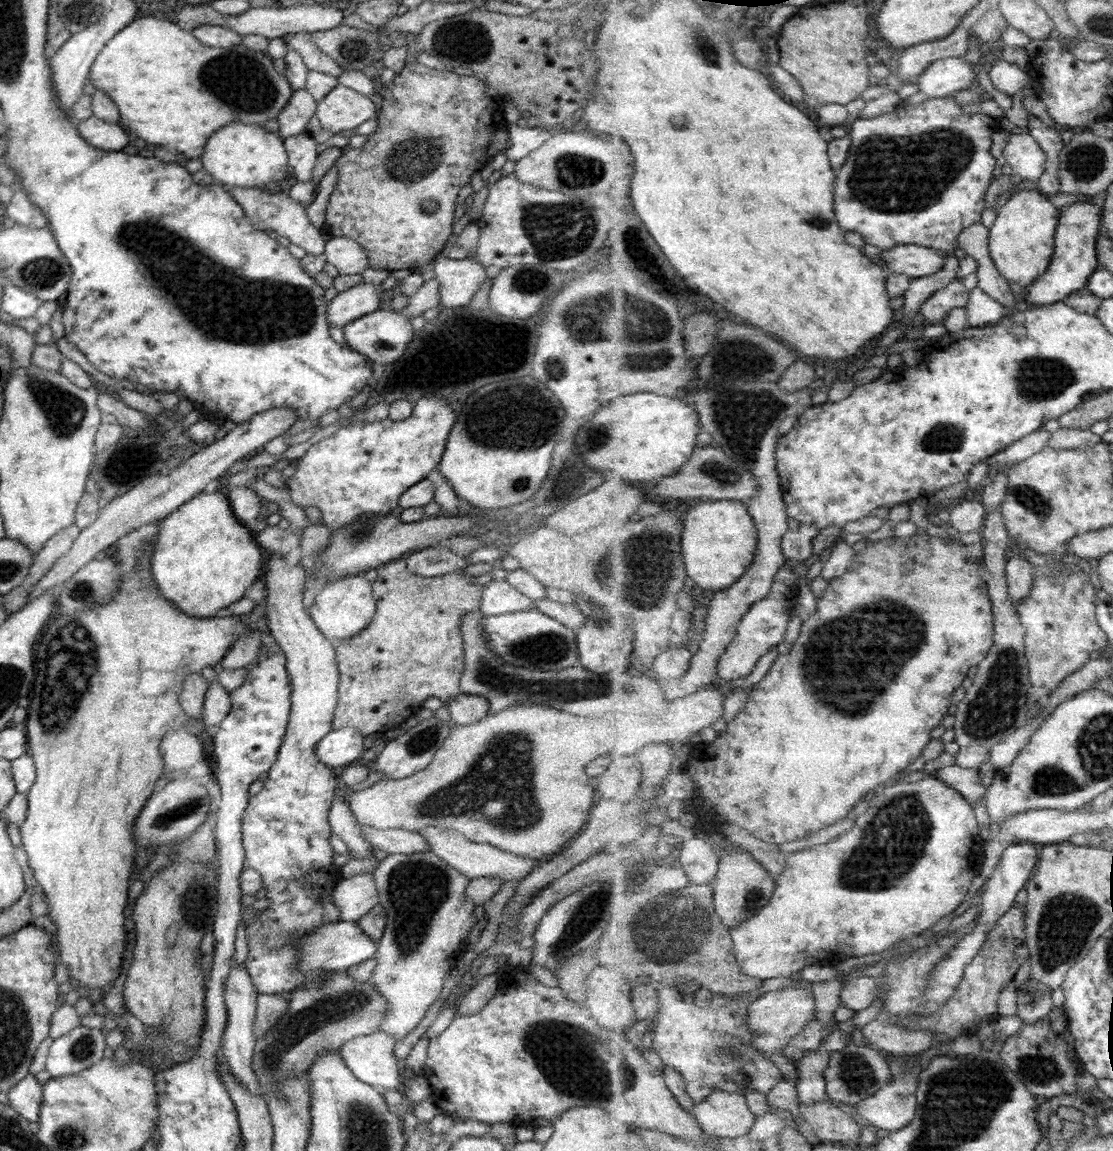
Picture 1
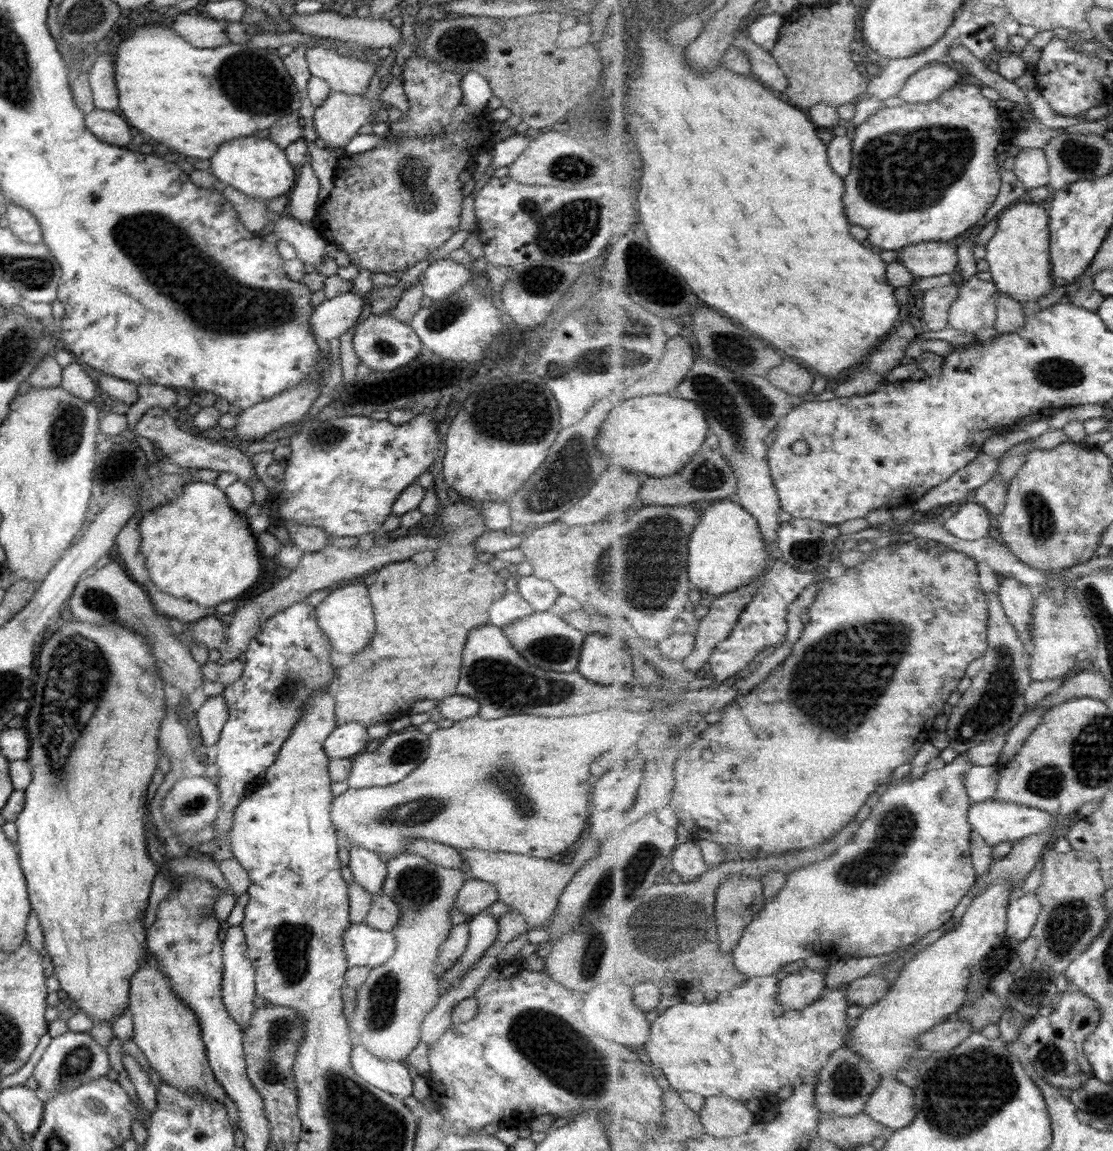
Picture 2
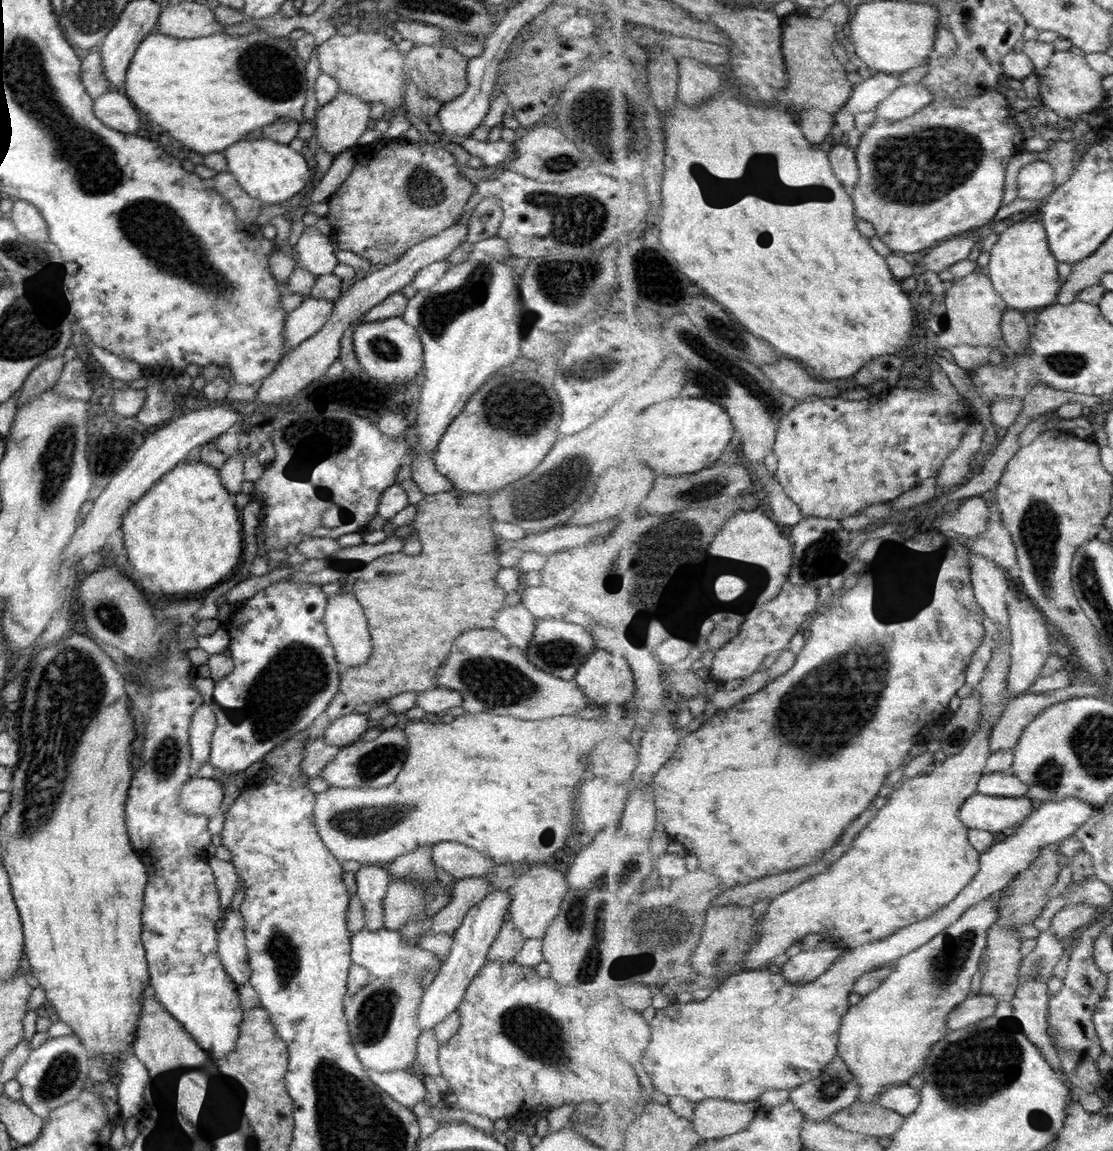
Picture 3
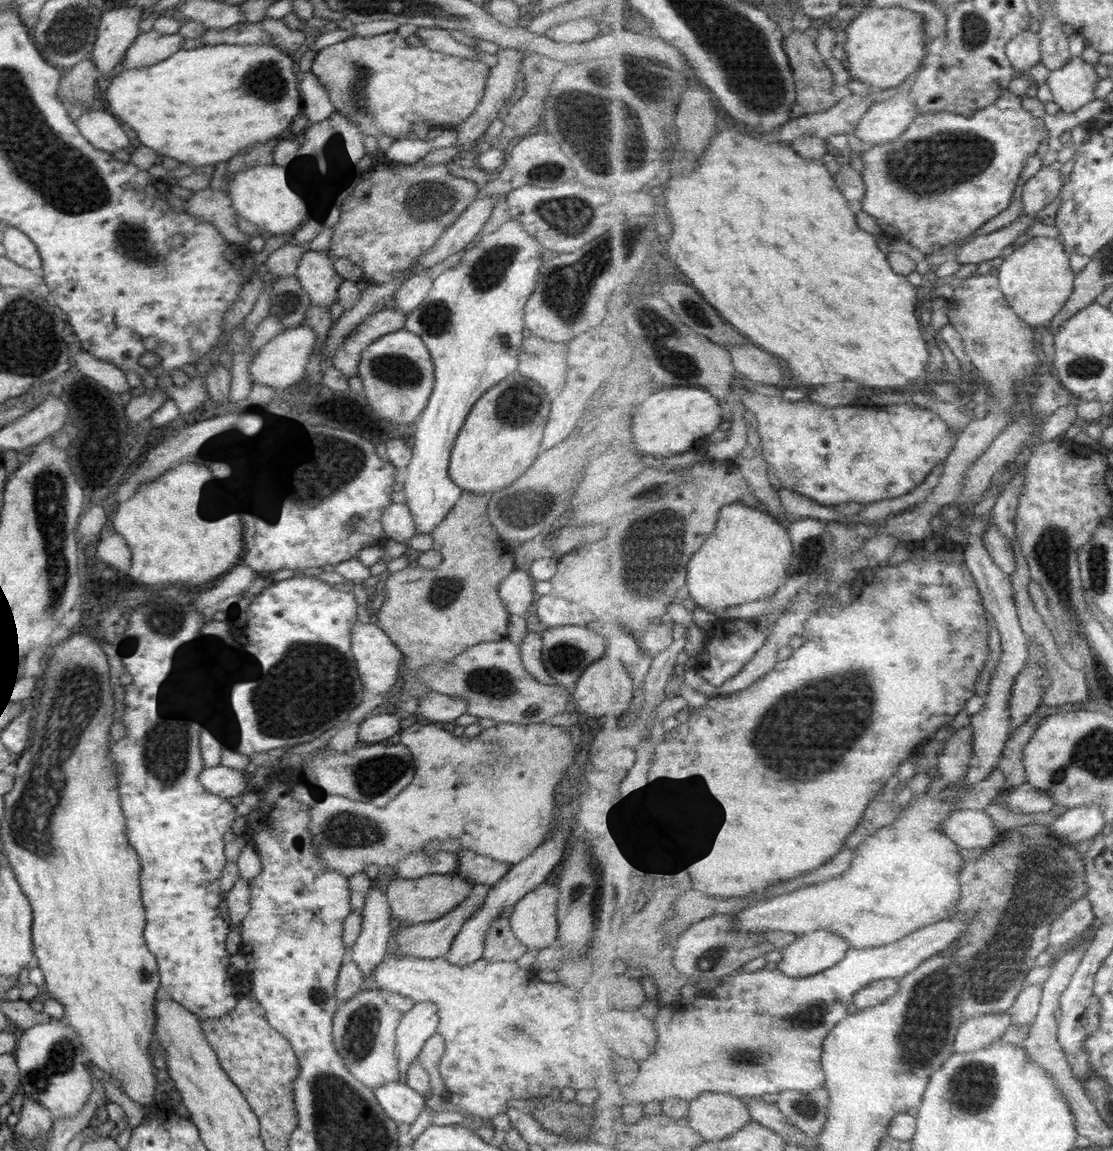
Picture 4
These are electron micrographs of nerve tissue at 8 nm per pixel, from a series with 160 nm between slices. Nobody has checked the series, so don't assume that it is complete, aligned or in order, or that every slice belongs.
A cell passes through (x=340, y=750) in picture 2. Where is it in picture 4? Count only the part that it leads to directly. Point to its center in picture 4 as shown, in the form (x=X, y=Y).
(x=379, y=726)

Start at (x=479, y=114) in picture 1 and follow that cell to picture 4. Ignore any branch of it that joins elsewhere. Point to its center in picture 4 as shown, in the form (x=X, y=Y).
(x=395, y=211)

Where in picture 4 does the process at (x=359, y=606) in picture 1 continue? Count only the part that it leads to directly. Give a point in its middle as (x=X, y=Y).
(x=377, y=659)

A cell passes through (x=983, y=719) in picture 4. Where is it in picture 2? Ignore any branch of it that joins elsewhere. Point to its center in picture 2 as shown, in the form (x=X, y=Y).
(x=911, y=864)

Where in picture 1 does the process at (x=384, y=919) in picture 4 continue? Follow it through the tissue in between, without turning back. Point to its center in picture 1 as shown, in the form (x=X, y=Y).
(x=343, y=825)

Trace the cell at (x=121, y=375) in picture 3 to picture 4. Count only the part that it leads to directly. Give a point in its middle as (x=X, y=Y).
(x=114, y=379)

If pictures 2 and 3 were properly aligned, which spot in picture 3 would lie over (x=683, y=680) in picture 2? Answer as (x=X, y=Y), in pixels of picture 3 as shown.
(x=684, y=688)

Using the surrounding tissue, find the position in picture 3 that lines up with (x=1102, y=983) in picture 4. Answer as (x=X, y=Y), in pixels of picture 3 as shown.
(x=1109, y=949)

